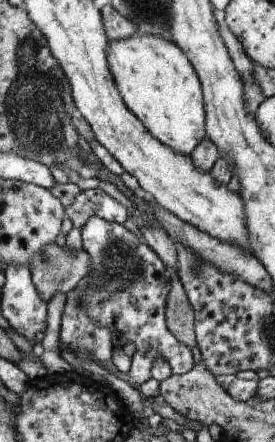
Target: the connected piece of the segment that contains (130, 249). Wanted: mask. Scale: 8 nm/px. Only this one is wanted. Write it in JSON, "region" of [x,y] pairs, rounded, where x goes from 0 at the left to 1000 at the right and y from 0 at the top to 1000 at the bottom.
{"region":[[[353,489],[324,493],[316,509],[295,516],[295,532],[298,563],[331,581],[331,611],[309,624],[320,638],[280,645],[287,688],[349,733],[389,742],[411,762],[447,758],[455,771],[491,781],[480,824],[462,844],[469,851],[462,864],[502,880],[505,871],[549,853],[556,824],[578,808],[604,812],[625,830],[629,846],[669,846],[698,837],[705,819],[695,787],[662,778],[600,735],[600,681],[625,640],[615,640],[615,627],[600,622],[596,588],[520,545],[520,536],[473,527],[447,507],[411,505]]]}

